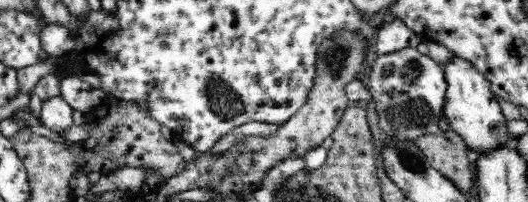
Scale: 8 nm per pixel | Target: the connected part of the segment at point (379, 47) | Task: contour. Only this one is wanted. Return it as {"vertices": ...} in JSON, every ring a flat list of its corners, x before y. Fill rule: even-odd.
{"vertices":[[392,18,377,31,376,41,373,44,374,55,384,55,403,48,416,48,423,41,398,18]]}

